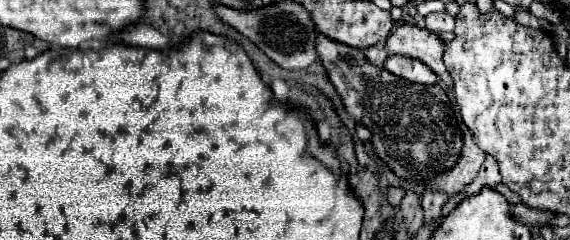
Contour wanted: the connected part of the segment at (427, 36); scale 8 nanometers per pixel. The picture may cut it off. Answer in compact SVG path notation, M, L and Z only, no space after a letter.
M410 24L396 28L386 42L386 50L422 60L436 76L442 78L442 82L448 88L452 88L452 78L442 62L444 48L446 48L446 42L438 34L432 34L426 28L418 28Z

